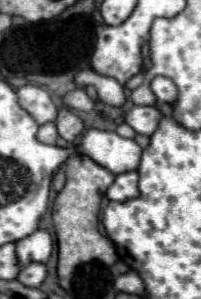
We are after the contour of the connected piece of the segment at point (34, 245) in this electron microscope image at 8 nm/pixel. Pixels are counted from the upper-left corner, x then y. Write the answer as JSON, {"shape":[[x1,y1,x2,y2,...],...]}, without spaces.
{"shape":[[36,229,34,233,30,233,28,237,16,243,16,253,18,253,18,261,22,267,32,261,46,263,52,253,50,233,46,229]]}

